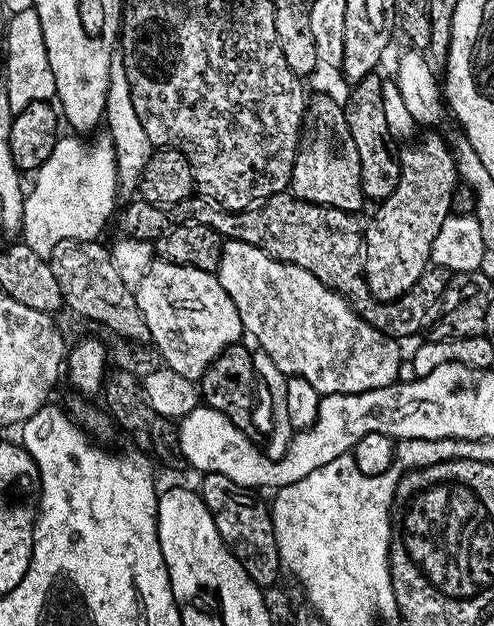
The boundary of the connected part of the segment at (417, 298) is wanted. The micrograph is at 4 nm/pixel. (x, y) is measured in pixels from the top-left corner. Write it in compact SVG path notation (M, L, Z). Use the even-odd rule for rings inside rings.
M284 193L282 195L271 195L267 199L262 200L258 205L252 205L243 211L226 211L223 208L215 206L214 204L208 203L208 200L204 196L194 195L189 198L186 198L185 201L179 201L172 203L170 205L160 205L154 204L151 202L145 202L142 199L136 199L123 213L121 217L121 225L124 229L122 231L128 238L133 238L137 240L145 240L147 242L154 242L159 239L165 232L172 229L174 226L179 226L182 223L193 222L201 225L205 225L206 227L214 229L222 238L245 241L249 245L253 245L257 249L261 249L268 255L269 257L273 257L277 261L281 261L282 263L288 263L289 265L297 265L301 269L305 269L309 273L313 273L313 277L317 277L317 281L321 281L325 284L329 289L333 289L337 292L338 295L342 295L344 299L347 300L349 306L352 307L356 311L358 315L362 315L363 319L369 325L373 325L375 328L382 333L382 335L389 335L394 337L396 340L403 341L403 338L406 335L415 335L419 330L424 330L425 324L428 322L429 316L432 314L433 308L442 300L444 291L447 290L449 286L449 275L448 272L444 271L442 267L432 266L427 270L426 273L423 274L422 277L413 285L413 289L409 289L405 292L403 296L399 299L395 299L391 303L380 303L379 300L375 299L371 295L371 290L367 288L367 279L363 275L363 245L365 242L364 232L361 230L361 223L359 227L359 223L355 220L356 216L349 211L342 211L341 209L333 209L332 207L322 207L321 205L317 205L316 203L305 203L303 200L298 199L297 196L292 195L290 193Z

